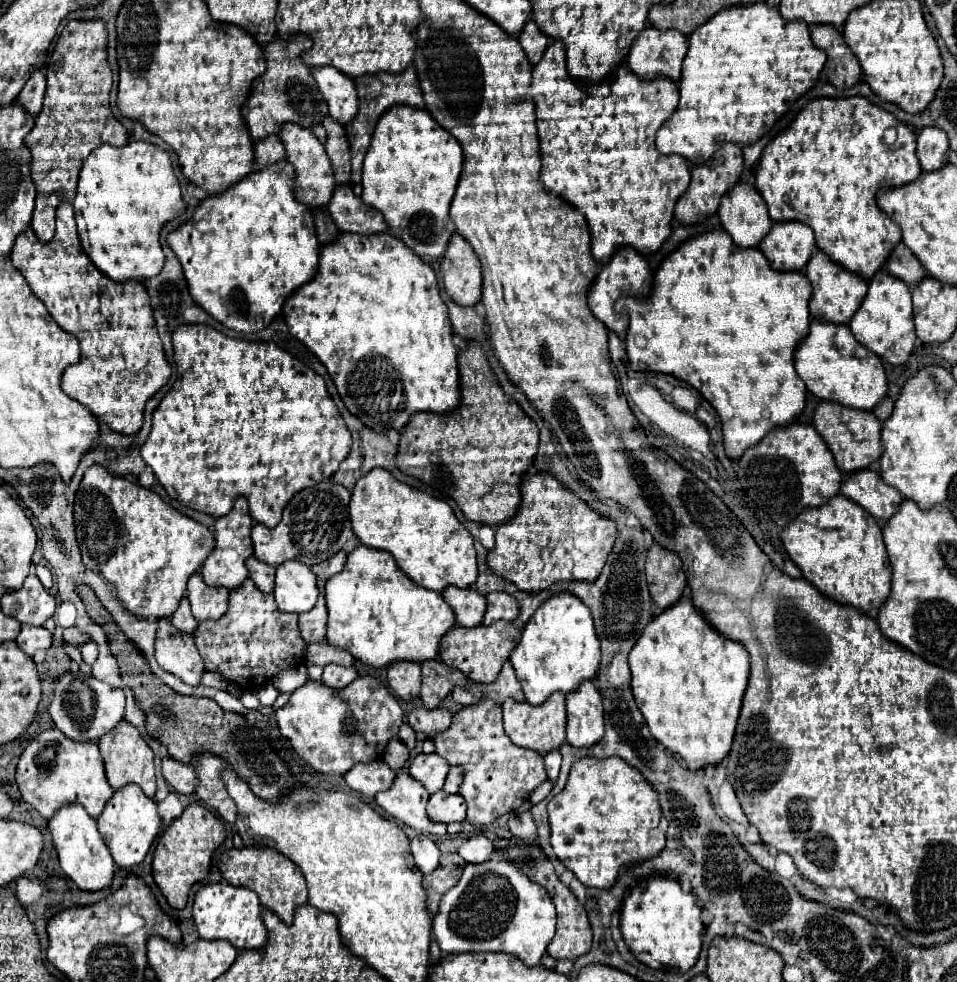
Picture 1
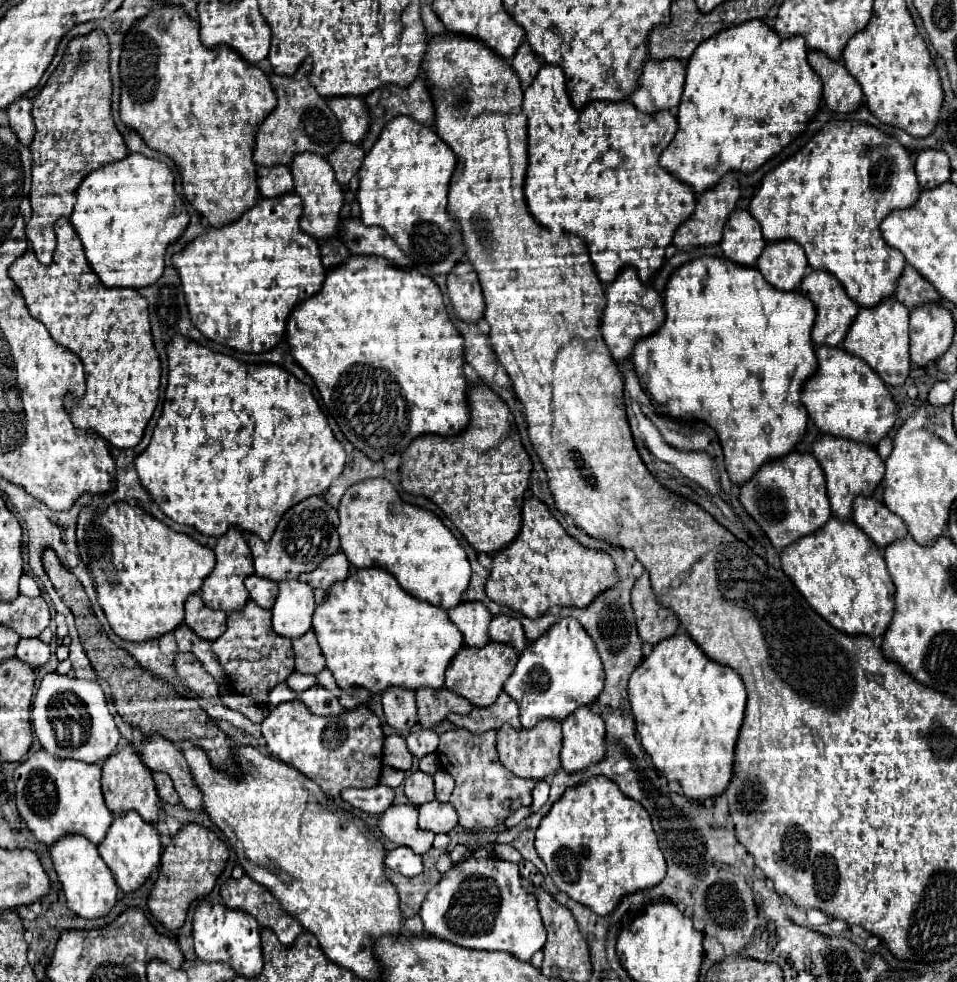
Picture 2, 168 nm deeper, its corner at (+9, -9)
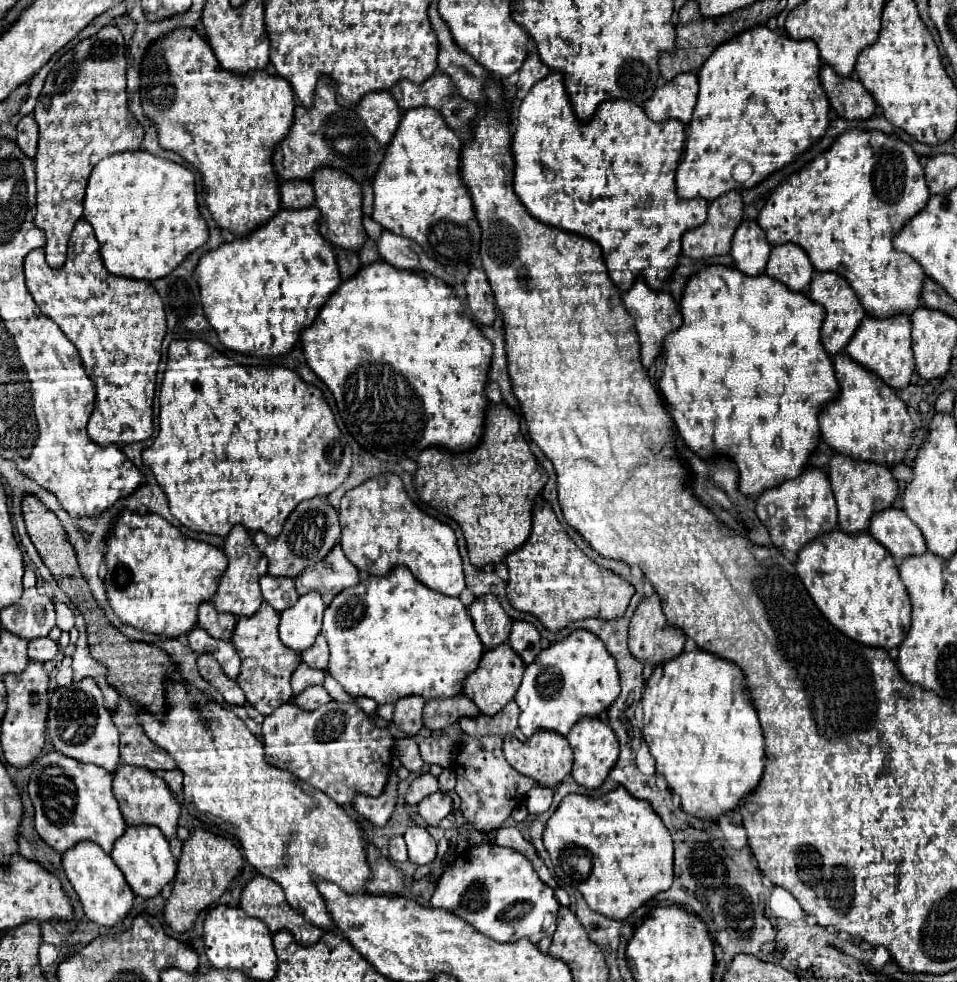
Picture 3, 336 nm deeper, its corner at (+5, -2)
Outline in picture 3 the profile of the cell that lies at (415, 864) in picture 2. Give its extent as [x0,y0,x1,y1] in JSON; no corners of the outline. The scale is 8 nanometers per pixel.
[389,836,409,862]

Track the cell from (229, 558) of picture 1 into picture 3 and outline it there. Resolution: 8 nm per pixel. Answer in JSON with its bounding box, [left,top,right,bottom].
[211,526,267,616]

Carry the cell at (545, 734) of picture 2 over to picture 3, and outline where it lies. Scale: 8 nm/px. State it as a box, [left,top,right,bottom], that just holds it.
[503,730,573,788]

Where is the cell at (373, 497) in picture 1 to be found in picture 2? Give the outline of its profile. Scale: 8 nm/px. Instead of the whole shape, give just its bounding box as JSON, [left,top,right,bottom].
[337,481,471,609]

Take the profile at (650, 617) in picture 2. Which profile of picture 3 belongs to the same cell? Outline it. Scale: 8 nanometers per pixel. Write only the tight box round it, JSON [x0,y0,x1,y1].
[629,596,685,664]

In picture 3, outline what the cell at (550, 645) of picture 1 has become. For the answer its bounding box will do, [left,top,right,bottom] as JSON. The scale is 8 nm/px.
[515,630,619,736]

